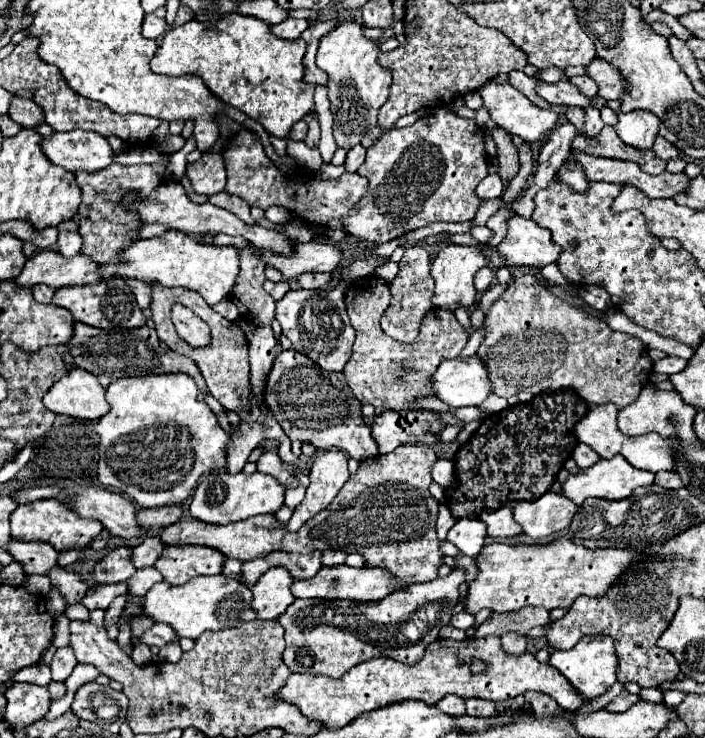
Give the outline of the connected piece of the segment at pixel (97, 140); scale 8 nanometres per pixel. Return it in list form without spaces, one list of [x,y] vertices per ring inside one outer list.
[[[91,131],[53,133],[41,139],[41,149],[47,159],[67,171],[99,171],[113,163],[113,151],[103,135]]]

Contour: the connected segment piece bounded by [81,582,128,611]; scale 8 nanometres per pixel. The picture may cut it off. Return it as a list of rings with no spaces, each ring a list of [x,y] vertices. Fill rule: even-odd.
[[[125,582],[117,583],[115,585],[97,585],[97,587],[91,587],[85,595],[85,599],[81,601],[87,609],[107,609],[111,605],[111,601],[115,597],[128,592],[127,584]]]

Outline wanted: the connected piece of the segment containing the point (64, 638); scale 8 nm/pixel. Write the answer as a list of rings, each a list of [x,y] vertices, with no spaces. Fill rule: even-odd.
[[[61,613],[57,619],[55,619],[55,639],[53,639],[53,647],[59,649],[59,647],[69,646],[69,622],[65,613]]]

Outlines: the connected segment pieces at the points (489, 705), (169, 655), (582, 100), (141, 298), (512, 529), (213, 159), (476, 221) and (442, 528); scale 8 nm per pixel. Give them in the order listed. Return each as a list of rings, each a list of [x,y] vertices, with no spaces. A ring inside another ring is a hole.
[[[467,699],[467,713],[473,717],[489,717],[489,715],[497,715],[497,705],[493,701],[485,701],[485,699]]]
[[[175,641],[175,645],[173,643],[167,643],[165,647],[161,647],[161,651],[159,651],[159,661],[177,661],[179,657],[181,657],[181,645],[179,645],[179,641]]]
[[[567,79],[557,81],[557,83],[539,81],[535,91],[537,91],[537,95],[541,95],[543,99],[547,99],[549,103],[555,103],[555,105],[571,105],[571,107],[587,107],[587,105],[591,105],[591,99],[587,99]]]
[[[127,279],[127,285],[131,287],[137,303],[141,309],[149,309],[149,303],[151,303],[151,285],[147,283],[139,283],[137,279]]]
[[[507,505],[497,509],[497,511],[493,511],[493,513],[491,511],[483,511],[479,515],[479,519],[487,523],[487,533],[491,537],[507,539],[507,537],[519,537],[523,533],[519,523],[513,519],[511,507],[507,507]]]
[[[203,153],[201,161],[187,165],[191,187],[199,195],[215,195],[225,189],[225,165],[219,153]]]
[[[499,197],[499,199],[483,201],[481,207],[479,207],[479,211],[477,211],[477,215],[473,217],[473,225],[485,225],[487,219],[489,219],[491,215],[495,215],[501,207],[503,207],[503,199],[501,199],[501,197]]]
[[[443,503],[441,507],[439,507],[439,517],[437,517],[437,537],[441,539],[441,541],[445,541],[445,535],[449,533],[449,529],[453,527],[453,517],[451,517],[451,513],[449,513],[449,509],[447,509],[447,505]]]

